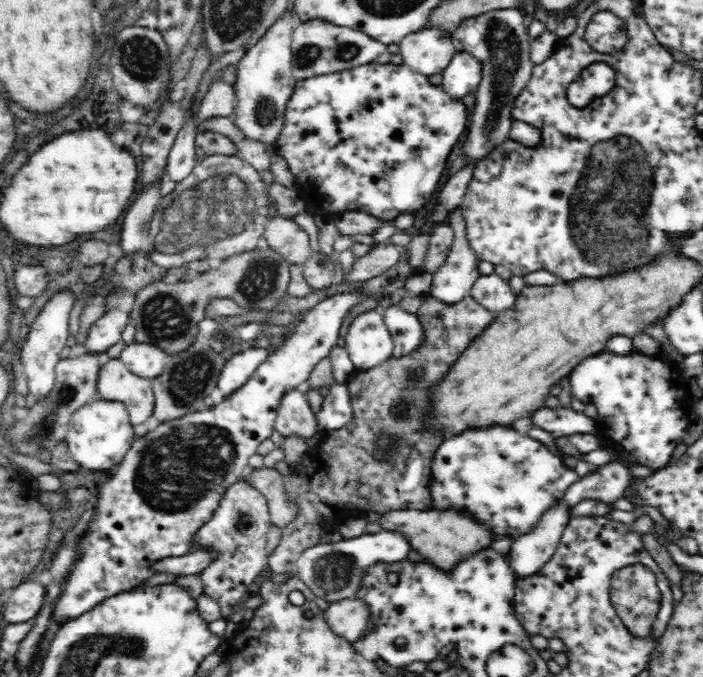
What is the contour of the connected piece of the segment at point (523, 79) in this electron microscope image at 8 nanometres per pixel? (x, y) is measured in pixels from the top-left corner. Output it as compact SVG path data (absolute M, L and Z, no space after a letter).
M498 8L472 18L464 18L456 30L449 34L460 41L464 51L479 58L482 63L482 80L475 90L476 102L468 138L464 142L464 154L468 162L486 159L490 152L508 140L513 120L512 108L522 89L528 84L533 68L530 63L529 32L524 26L520 9Z

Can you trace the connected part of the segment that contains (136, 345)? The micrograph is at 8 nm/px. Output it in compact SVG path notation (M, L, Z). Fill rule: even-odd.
M134 341L126 345L119 359L132 374L152 380L162 374L168 356L170 354L163 352L159 346Z

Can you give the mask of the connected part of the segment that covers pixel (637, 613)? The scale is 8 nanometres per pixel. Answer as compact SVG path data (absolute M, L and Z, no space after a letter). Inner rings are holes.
M636 563L617 570L611 579L610 597L617 616L630 629L634 637L638 639L648 637L662 606L662 594L658 589L656 576L651 570Z

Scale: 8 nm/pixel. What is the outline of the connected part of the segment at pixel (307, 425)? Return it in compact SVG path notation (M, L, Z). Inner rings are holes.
M294 390L287 392L281 400L280 406L277 410L277 419L275 422L275 430L280 432L283 437L300 437L302 441L308 440L313 437L316 432L321 432L317 428L317 418L310 409L309 401L306 394L301 390Z

